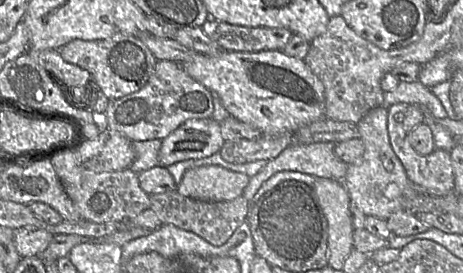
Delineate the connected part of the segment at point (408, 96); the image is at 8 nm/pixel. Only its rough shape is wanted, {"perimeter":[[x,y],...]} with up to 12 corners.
{"perimeter":[[418,80],[384,92],[382,106],[415,104],[443,119],[438,98]]}

